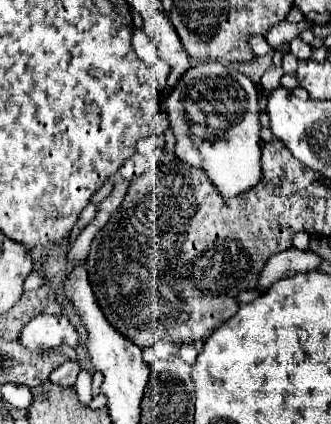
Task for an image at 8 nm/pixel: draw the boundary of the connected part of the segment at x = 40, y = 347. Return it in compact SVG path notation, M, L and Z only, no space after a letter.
M40 314L32 318L20 336L20 342L32 352L52 350L62 342L74 348L78 346L78 340L80 340L78 330L72 326L72 322L64 314L62 316Z

